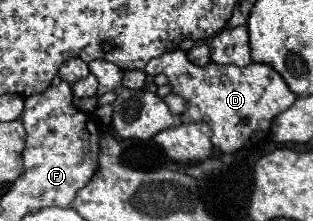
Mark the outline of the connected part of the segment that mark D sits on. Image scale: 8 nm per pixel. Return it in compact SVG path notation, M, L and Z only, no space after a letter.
M183 50L165 52L159 58L149 60L147 74L165 74L173 92L183 96L189 104L181 122L205 122L213 130L213 146L223 152L237 152L243 146L253 146L267 138L271 120L281 114L297 98L285 80L267 64L249 64L249 66L219 66L209 62L207 66L195 66L187 60Z

